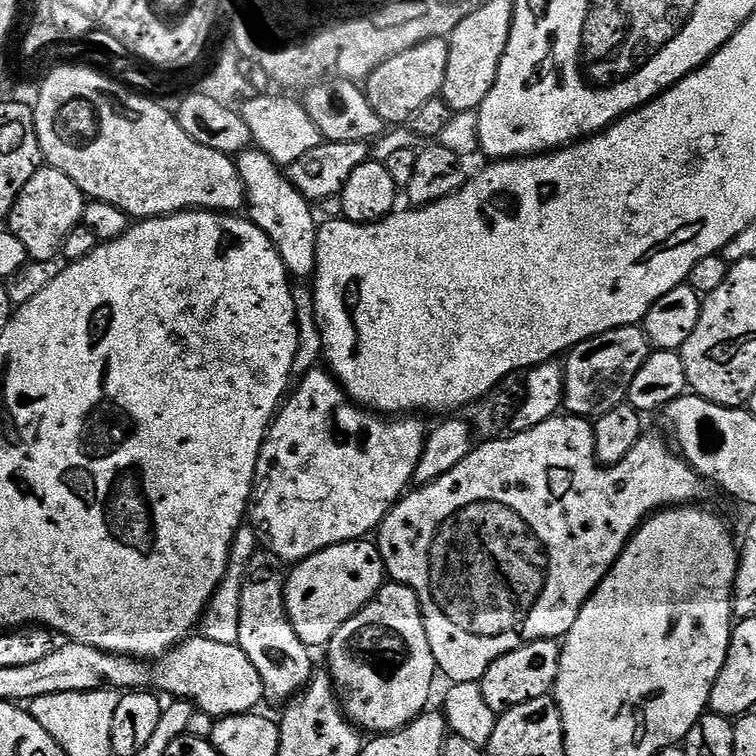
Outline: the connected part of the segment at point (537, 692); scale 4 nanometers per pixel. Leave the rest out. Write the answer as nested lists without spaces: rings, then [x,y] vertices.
[[[535,640],[510,654],[502,654],[502,658],[495,660],[478,681],[482,698],[486,698],[490,710],[499,714],[509,712],[514,706],[522,706],[522,702],[547,696],[556,687],[559,661],[560,644],[556,640]]]

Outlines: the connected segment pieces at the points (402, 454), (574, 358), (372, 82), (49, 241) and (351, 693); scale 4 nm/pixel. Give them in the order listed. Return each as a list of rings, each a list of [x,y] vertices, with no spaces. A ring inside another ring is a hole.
[[[323,367],[311,368],[305,376],[299,377],[297,384],[300,385],[297,388],[295,385],[291,389],[290,395],[283,401],[282,407],[277,411],[274,423],[269,427],[268,435],[264,438],[264,444],[260,447],[260,457],[256,463],[256,477],[252,480],[252,499],[246,513],[251,527],[256,529],[256,535],[262,541],[263,547],[265,544],[268,547],[265,549],[271,555],[288,566],[295,566],[301,560],[310,558],[316,552],[326,550],[335,544],[345,544],[351,540],[363,540],[369,534],[375,533],[381,522],[384,521],[385,516],[391,512],[397,500],[409,491],[416,474],[416,467],[422,458],[422,450],[426,439],[426,427],[424,428],[423,422],[420,421],[423,419],[412,414],[405,415],[403,418],[385,418],[383,415],[353,402],[348,393],[341,388],[340,381]]]
[[[631,324],[625,328],[615,328],[606,334],[598,334],[567,353],[564,366],[564,407],[570,416],[595,418],[610,414],[614,406],[628,399],[630,382],[634,374],[642,370],[650,351],[648,336],[643,327]]]
[[[441,38],[422,42],[416,48],[382,62],[367,77],[367,84],[364,84],[370,106],[386,124],[396,126],[407,123],[419,106],[443,91],[447,61],[448,42]]]
[[[41,166],[34,174],[34,178],[26,182],[22,194],[18,194],[18,202],[14,202],[14,210],[6,221],[7,231],[13,232],[18,242],[26,246],[29,260],[55,260],[61,255],[66,234],[70,234],[70,230],[74,230],[83,221],[85,203],[84,191],[73,180],[66,178],[62,170]]]
[[[385,583],[380,593],[361,612],[354,614],[354,618],[346,621],[338,634],[334,634],[334,638],[326,646],[327,652],[326,671],[332,678],[332,685],[336,687],[336,695],[340,697],[344,715],[365,733],[397,732],[429,707],[432,683],[438,677],[436,659],[430,650],[430,638],[426,638],[418,594],[414,594],[414,590],[404,584]]]

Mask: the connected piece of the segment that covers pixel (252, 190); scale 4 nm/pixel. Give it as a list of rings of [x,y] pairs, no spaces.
[[[249,146],[245,148],[243,152],[235,157],[235,161],[238,174],[242,178],[244,199],[247,207],[249,209],[252,207],[252,213],[250,213],[252,223],[259,226],[270,238],[270,242],[275,244],[282,262],[288,268],[289,277],[311,277],[316,271],[316,233],[318,231],[318,219],[316,220],[315,214],[312,213],[313,205],[294,187],[280,165],[276,164],[257,147]]]

